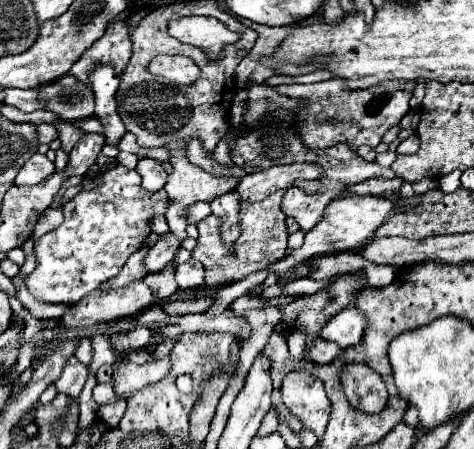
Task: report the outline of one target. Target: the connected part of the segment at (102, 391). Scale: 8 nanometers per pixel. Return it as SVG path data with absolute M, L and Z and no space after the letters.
M97 384L93 388L93 400L97 404L107 404L107 402L113 402L117 400L117 396L113 394L113 386L111 384Z

